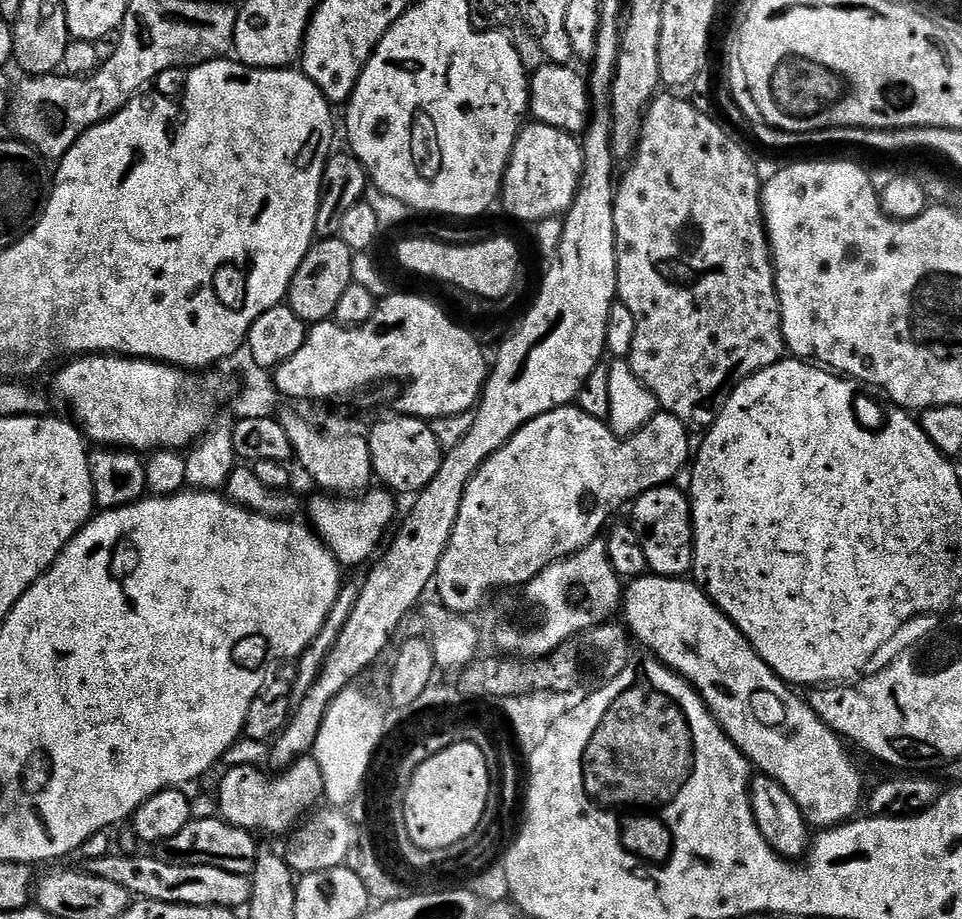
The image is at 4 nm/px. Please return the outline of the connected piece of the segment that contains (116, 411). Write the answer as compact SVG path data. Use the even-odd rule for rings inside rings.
M88 354L67 361L53 382L55 394L66 402L74 402L75 421L85 437L96 446L123 447L129 451L146 454L157 448L189 447L206 431L213 410L217 407L217 393L222 388L221 380L205 373L202 380L197 373L159 361L143 360L140 357L125 357L119 354Z

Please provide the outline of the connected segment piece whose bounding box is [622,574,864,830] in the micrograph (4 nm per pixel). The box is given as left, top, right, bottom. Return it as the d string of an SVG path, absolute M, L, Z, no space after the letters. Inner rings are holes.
M655 574L640 576L637 580L631 581L623 593L623 616L625 620L623 620L623 623L626 625L627 631L634 637L635 643L637 645L645 644L652 651L649 653L655 659L661 660L666 667L673 668L679 676L684 677L695 688L696 693L704 699L704 705L712 711L712 717L720 723L720 729L731 738L734 746L738 746L738 750L750 761L753 769L759 770L763 775L776 780L777 783L784 787L789 792L790 798L801 808L802 815L813 829L835 828L837 824L843 824L853 819L859 813L856 811L859 810L860 803L864 800L864 776L860 773L860 768L856 765L855 758L848 753L850 751L849 745L834 730L830 730L830 726L826 726L826 722L822 722L822 718L818 718L818 714L814 714L814 710L808 705L807 699L803 695L800 697L796 693L799 691L789 687L785 680L759 656L754 650L754 646L750 646L747 638L740 633L738 626L734 626L734 622L730 622L730 618L726 618L726 614L722 614L720 607L708 599L707 594L695 582L688 578L677 578L674 576L658 576Z

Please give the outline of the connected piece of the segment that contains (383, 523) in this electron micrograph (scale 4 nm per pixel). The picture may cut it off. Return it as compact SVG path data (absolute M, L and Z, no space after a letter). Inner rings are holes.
M374 489L353 498L316 494L320 496L314 497L308 506L309 523L313 531L343 567L358 566L366 561L394 518L395 497L387 489Z

